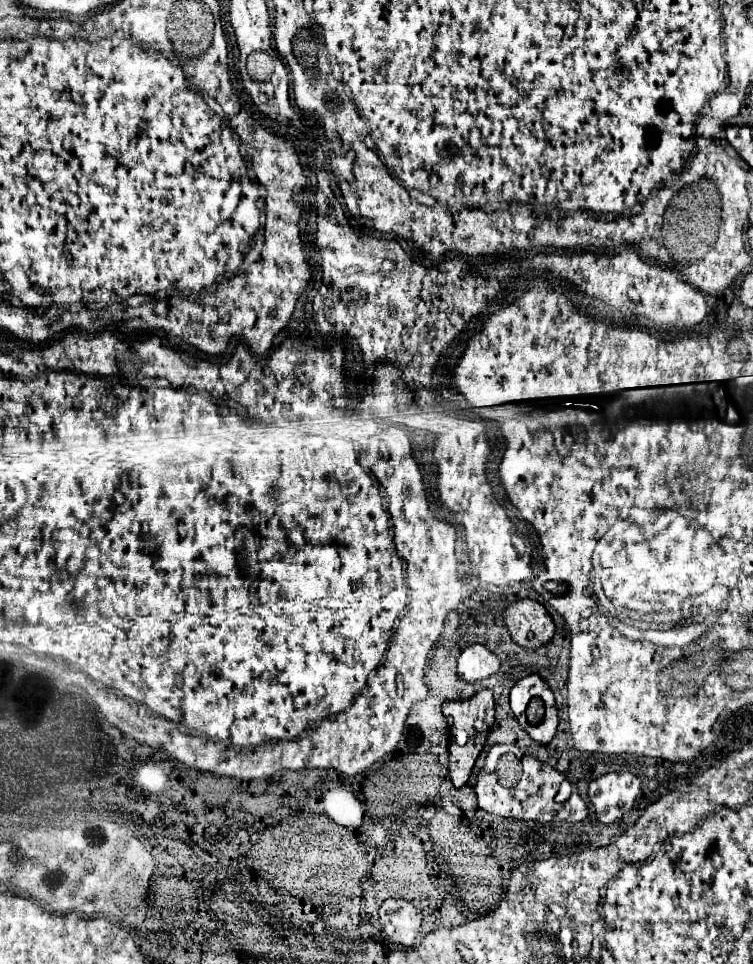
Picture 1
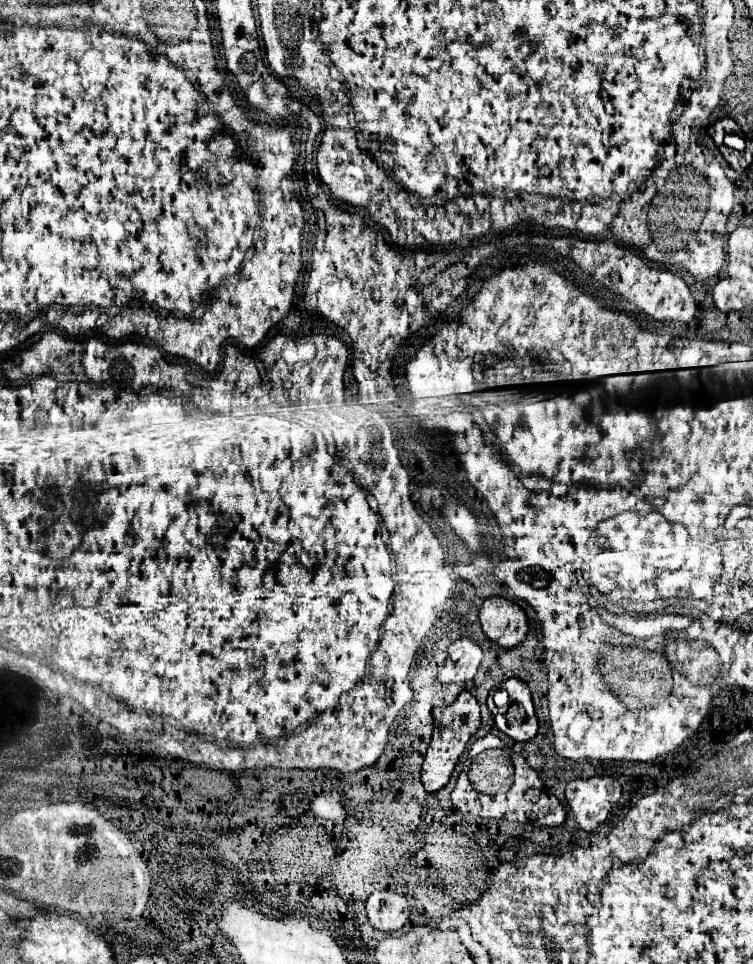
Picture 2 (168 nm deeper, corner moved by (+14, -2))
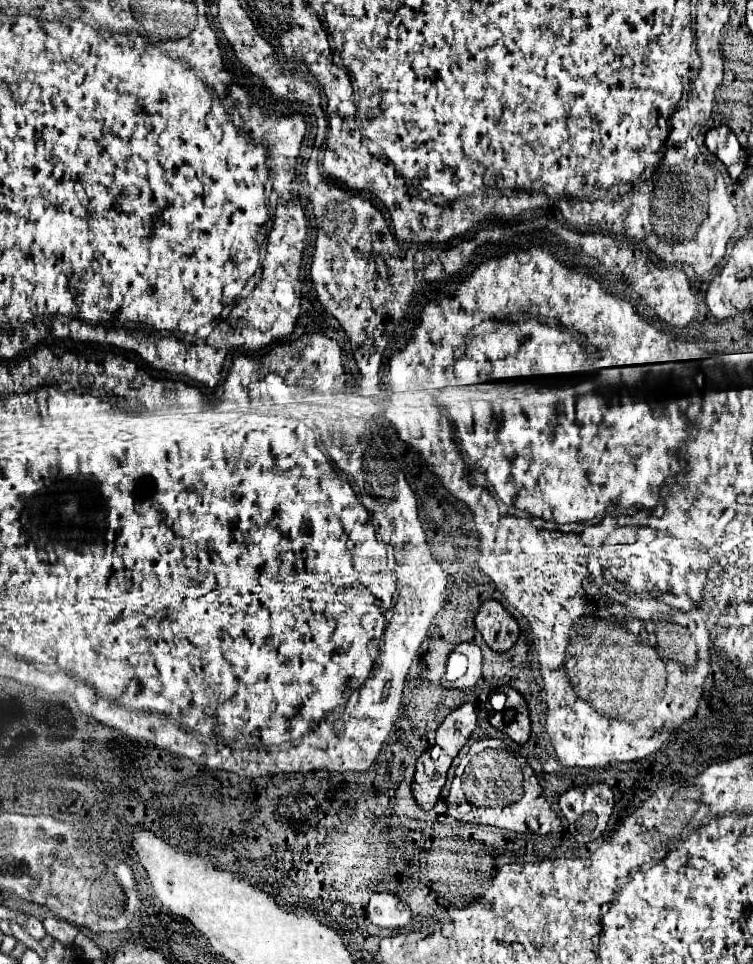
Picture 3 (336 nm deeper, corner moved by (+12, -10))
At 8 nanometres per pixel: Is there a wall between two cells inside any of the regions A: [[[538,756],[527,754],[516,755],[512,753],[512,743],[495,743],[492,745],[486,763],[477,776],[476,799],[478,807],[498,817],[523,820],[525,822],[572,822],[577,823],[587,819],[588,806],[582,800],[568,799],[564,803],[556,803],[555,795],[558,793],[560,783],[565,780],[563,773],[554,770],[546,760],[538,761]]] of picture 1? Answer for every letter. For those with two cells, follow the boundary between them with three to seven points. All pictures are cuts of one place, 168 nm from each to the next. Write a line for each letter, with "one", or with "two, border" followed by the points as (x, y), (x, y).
A: one

